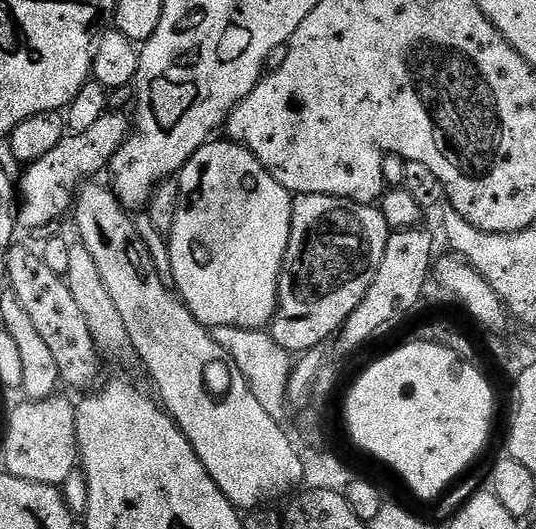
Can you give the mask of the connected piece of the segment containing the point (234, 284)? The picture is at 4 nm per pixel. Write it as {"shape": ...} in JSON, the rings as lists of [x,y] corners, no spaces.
{"shape":[[[213,139],[208,144],[203,145],[195,155],[188,160],[187,165],[182,170],[182,177],[192,184],[192,190],[187,190],[186,204],[176,214],[176,223],[168,240],[169,261],[171,272],[178,281],[179,294],[193,315],[206,327],[217,325],[232,325],[234,328],[263,330],[271,326],[272,318],[275,317],[280,299],[280,279],[284,272],[284,256],[288,251],[288,244],[292,235],[292,207],[294,204],[293,194],[284,189],[282,183],[272,178],[270,171],[261,163],[255,153],[252,153],[247,146],[239,144],[231,139]]]}

